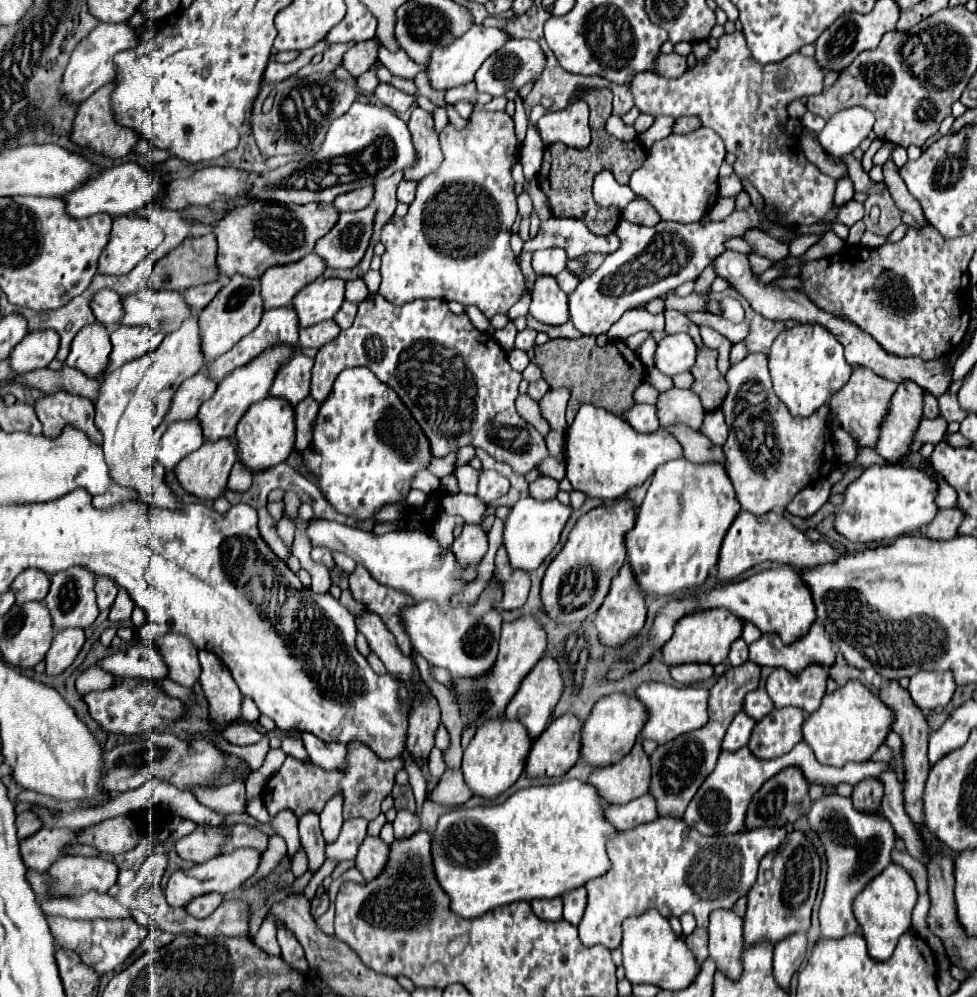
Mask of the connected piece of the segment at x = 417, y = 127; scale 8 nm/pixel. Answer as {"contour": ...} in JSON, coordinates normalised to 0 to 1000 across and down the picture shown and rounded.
{"contour":[[[427,107],[421,111],[417,127],[423,139],[427,161],[425,165],[415,170],[412,178],[417,182],[429,182],[437,174],[443,174],[447,165],[451,165],[451,149],[447,145],[447,133],[443,131],[443,115]]]}

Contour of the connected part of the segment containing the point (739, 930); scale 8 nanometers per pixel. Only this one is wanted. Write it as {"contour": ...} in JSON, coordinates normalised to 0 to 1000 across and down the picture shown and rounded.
{"contour":[[[730,914],[726,920],[726,958],[746,982],[754,982],[760,974],[760,950],[760,922],[750,914]]]}

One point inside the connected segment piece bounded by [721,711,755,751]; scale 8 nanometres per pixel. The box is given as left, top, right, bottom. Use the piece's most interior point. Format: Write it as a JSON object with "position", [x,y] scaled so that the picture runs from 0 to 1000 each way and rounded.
{"position":[754,738]}

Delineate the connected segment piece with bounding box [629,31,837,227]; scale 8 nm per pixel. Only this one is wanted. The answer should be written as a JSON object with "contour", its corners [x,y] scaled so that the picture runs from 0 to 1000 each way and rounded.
{"contour":[[[752,31],[750,35],[740,35],[736,39],[736,49],[732,49],[724,57],[724,61],[713,63],[711,69],[703,69],[699,77],[679,79],[670,73],[654,73],[646,81],[644,87],[648,91],[650,105],[654,107],[656,113],[664,113],[670,117],[713,115],[718,119],[720,127],[730,129],[740,139],[744,153],[754,155],[754,161],[750,165],[752,174],[756,178],[765,178],[773,186],[773,190],[779,194],[783,204],[797,210],[799,218],[803,218],[803,222],[808,222],[810,226],[814,226],[814,228],[816,226],[832,226],[832,224],[840,222],[840,218],[855,208],[853,194],[855,194],[857,182],[853,178],[840,176],[840,172],[822,157],[818,143],[812,141],[808,135],[803,135],[797,127],[806,121],[806,105],[812,99],[828,97],[828,95],[840,93],[840,89],[842,89],[842,69],[836,65],[836,61],[832,57],[812,53],[799,63],[779,65],[769,57],[769,51],[763,43],[760,33]]]}

